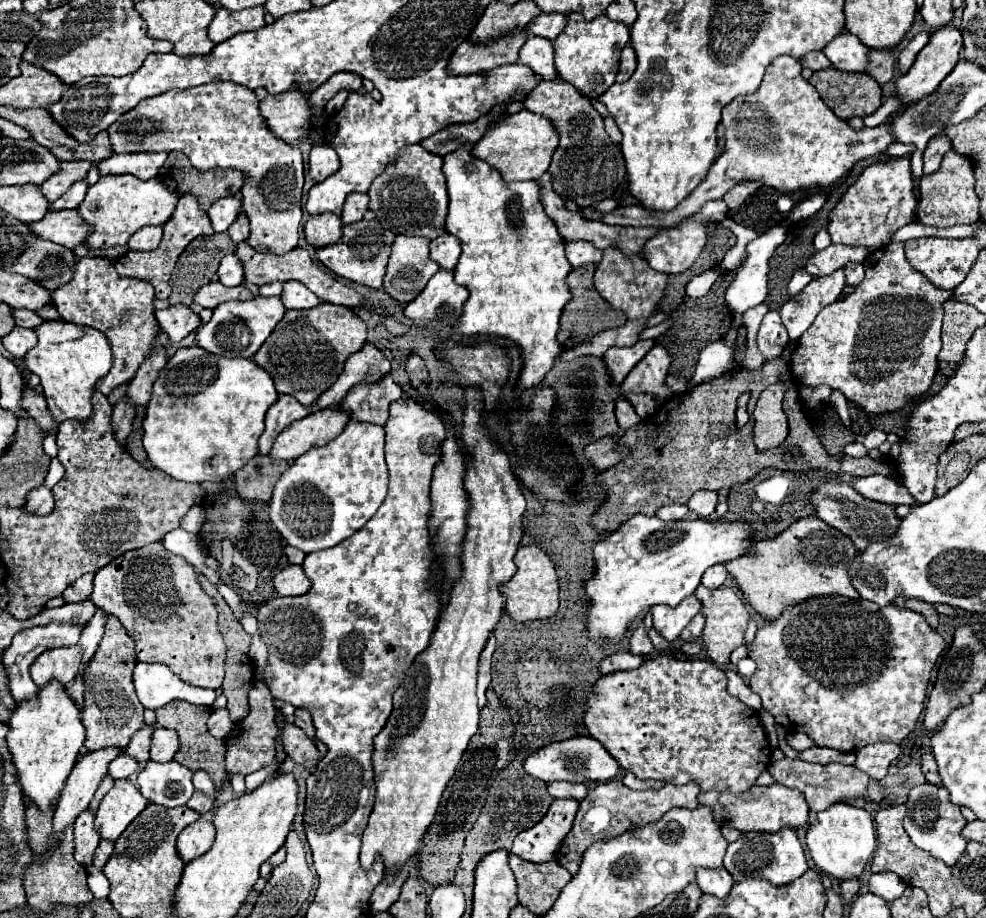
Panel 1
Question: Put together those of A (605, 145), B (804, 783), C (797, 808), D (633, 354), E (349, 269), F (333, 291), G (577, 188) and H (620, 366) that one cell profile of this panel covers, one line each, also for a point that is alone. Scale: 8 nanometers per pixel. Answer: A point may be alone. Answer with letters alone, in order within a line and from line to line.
A G
B
C
D H
E
F

